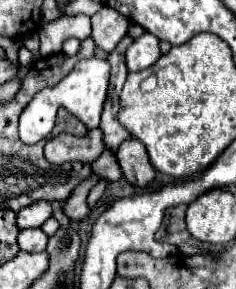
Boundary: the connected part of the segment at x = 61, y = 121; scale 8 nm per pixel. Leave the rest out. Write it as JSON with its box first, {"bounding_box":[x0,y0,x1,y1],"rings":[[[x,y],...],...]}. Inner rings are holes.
{"bounding_box":[52,109,88,135],"rings":[[[66,109],[58,111],[56,117],[56,125],[52,129],[52,135],[60,135],[60,133],[72,133],[72,135],[84,135],[88,129],[74,117],[70,115]]]}

